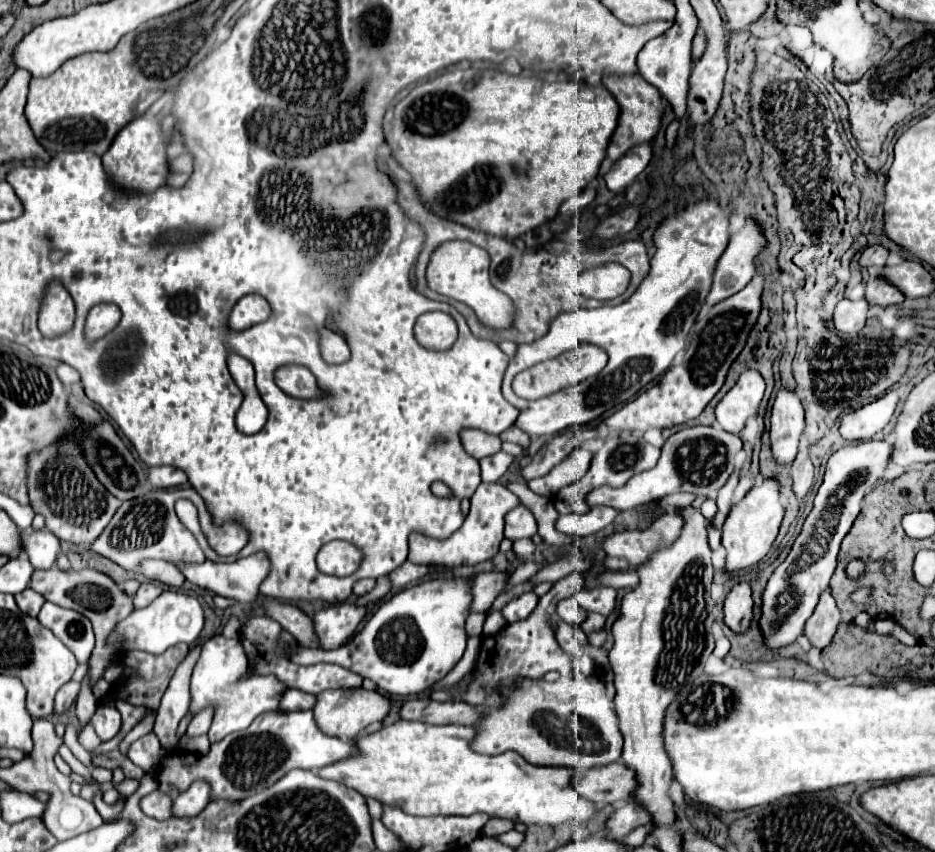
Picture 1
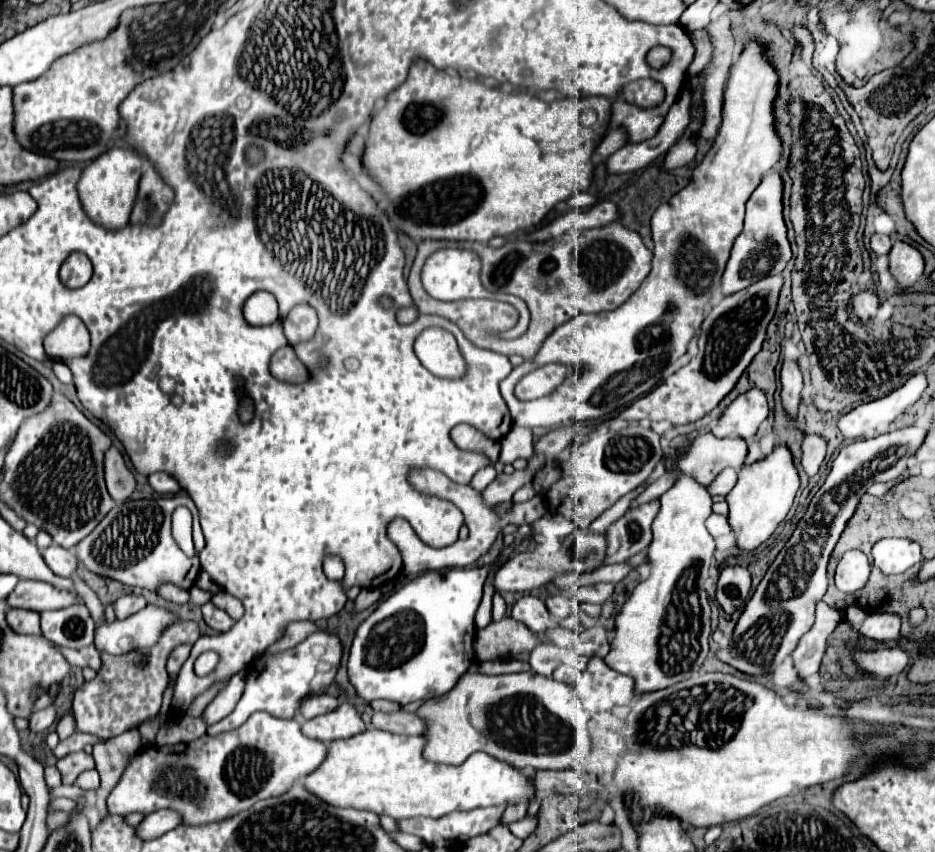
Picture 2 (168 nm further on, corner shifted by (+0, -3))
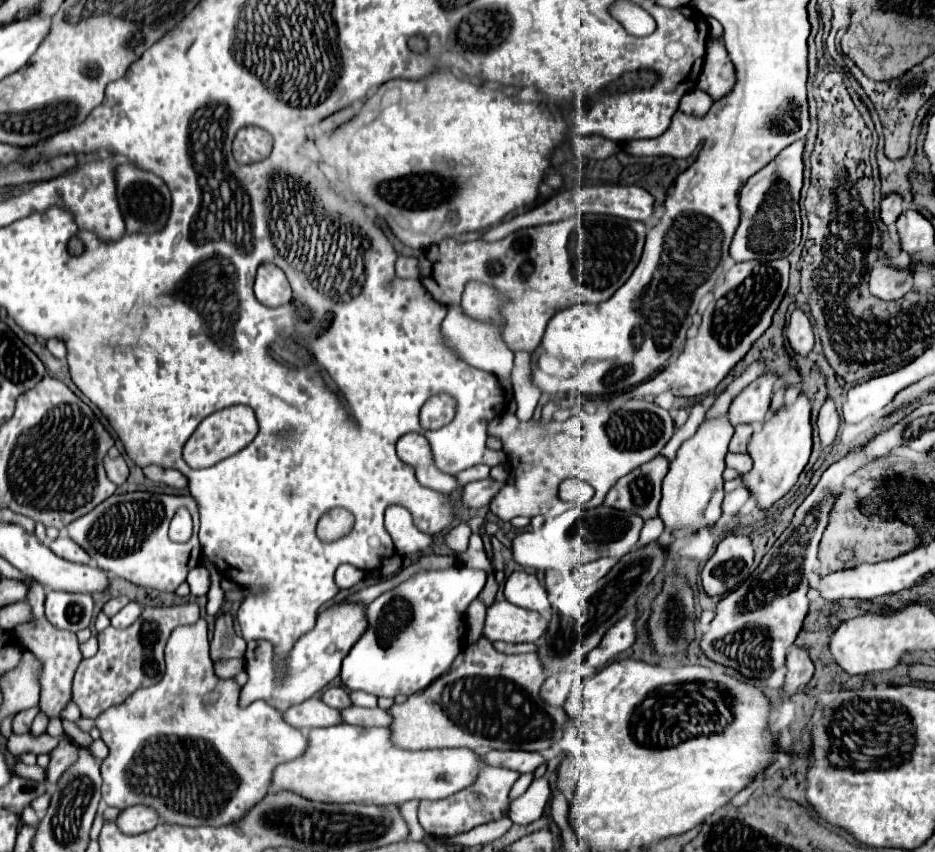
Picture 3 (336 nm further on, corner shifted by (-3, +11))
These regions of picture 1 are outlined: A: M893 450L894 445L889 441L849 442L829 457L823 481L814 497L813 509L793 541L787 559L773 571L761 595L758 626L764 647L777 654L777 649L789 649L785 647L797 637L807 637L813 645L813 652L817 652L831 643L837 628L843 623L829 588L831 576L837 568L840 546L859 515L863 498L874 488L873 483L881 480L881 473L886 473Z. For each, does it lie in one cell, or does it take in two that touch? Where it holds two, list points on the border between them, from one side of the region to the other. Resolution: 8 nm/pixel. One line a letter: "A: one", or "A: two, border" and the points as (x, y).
A: two, border (828, 586), (819, 595), (814, 610), (806, 619), (802, 636)

